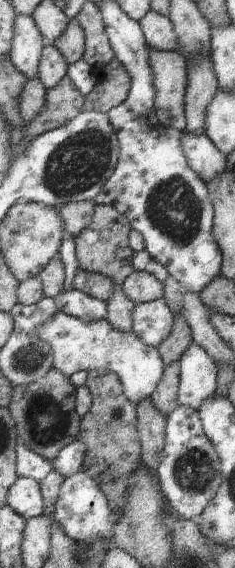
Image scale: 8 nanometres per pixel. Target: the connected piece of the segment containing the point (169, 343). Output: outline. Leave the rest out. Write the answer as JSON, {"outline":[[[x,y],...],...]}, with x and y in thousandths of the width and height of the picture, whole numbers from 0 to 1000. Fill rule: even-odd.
{"outline":[[[745,555],[719,592],[668,611],[702,646],[740,637],[762,637],[796,611],[821,602],[809,574],[774,556]]]}

